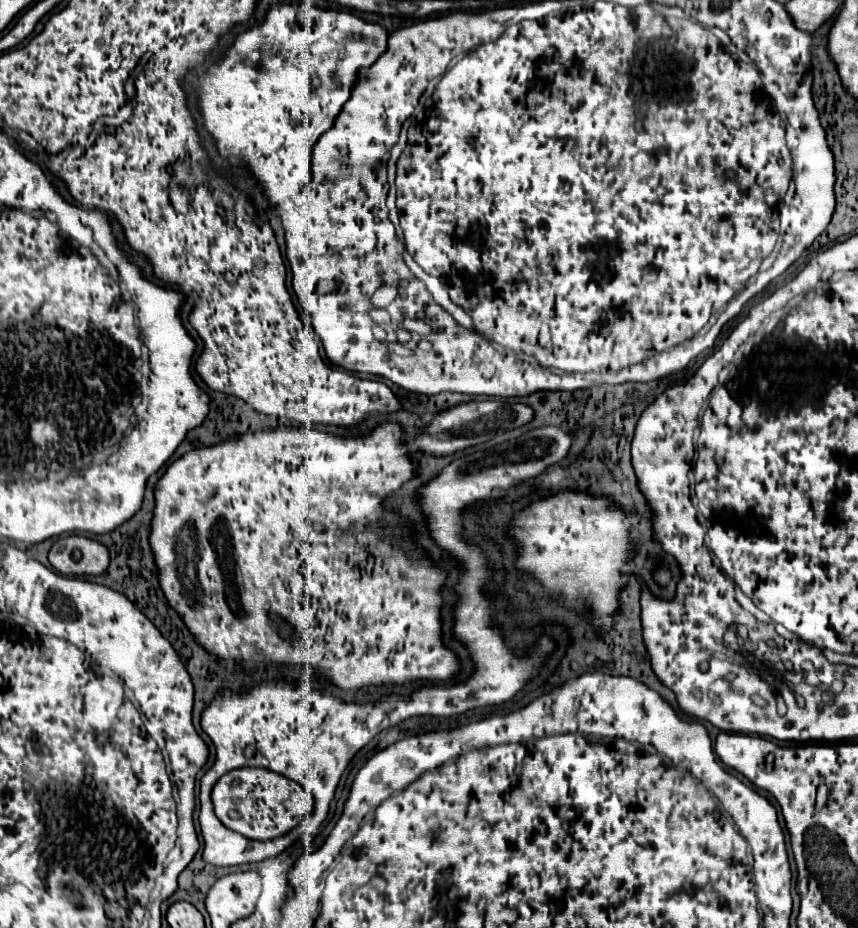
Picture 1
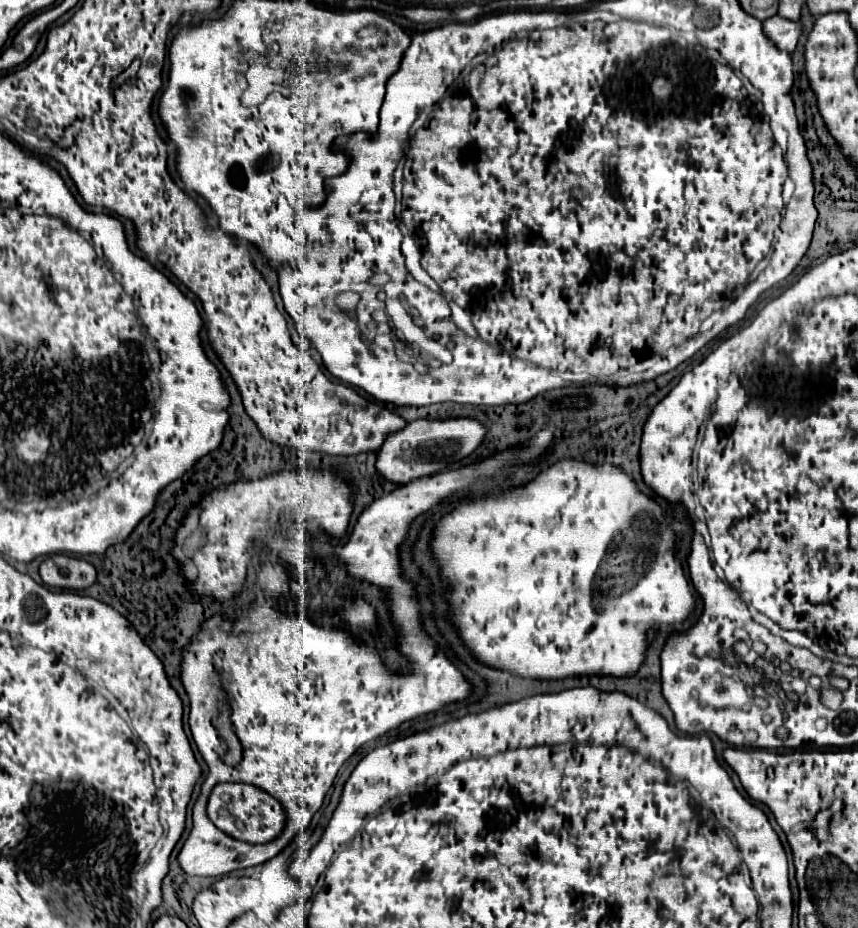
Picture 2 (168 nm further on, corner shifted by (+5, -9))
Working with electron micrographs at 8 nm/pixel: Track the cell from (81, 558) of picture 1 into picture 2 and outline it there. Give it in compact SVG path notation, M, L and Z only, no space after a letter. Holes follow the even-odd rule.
M53 555L41 563L39 575L45 585L55 589L87 589L95 583L97 571L85 559Z

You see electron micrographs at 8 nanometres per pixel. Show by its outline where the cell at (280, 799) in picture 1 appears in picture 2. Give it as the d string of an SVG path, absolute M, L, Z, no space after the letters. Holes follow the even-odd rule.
M219 783L211 791L207 815L213 821L215 827L219 827L223 833L227 833L233 839L245 841L245 843L269 843L279 837L279 831L283 831L283 825L287 821L283 805L271 797L267 791L247 785L247 783Z

